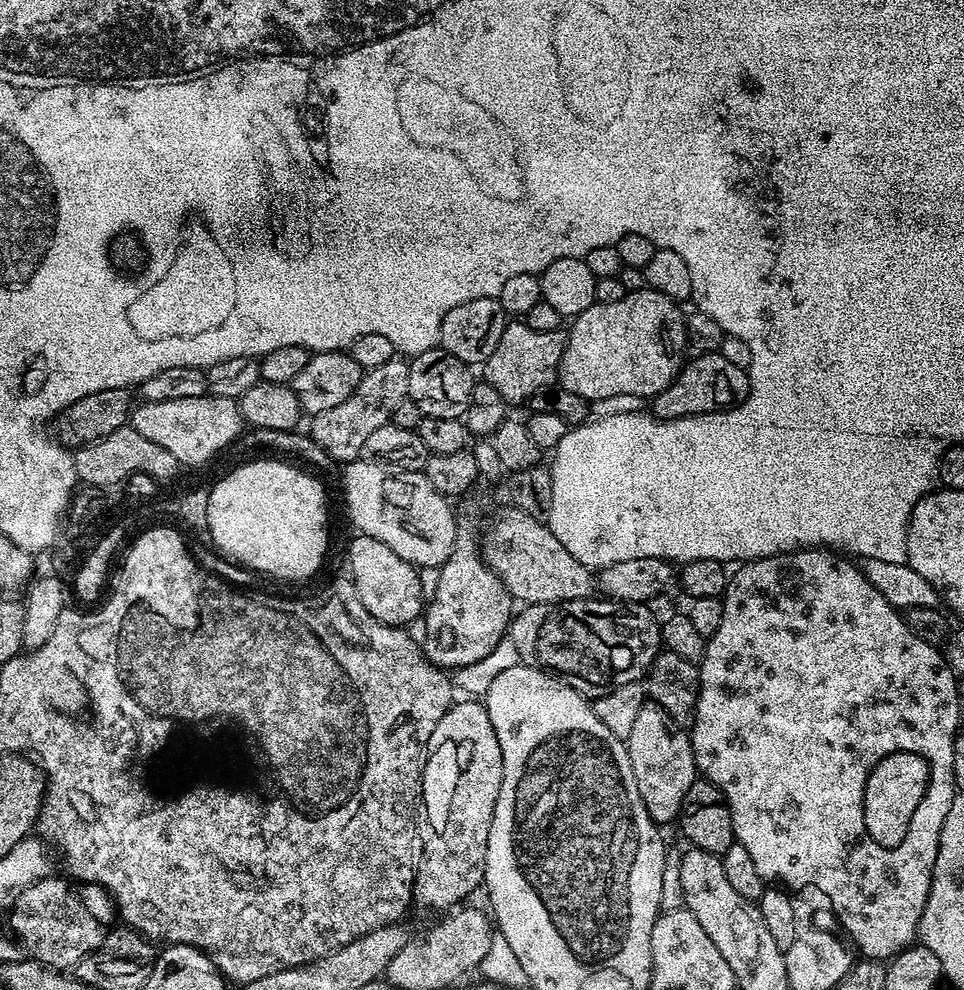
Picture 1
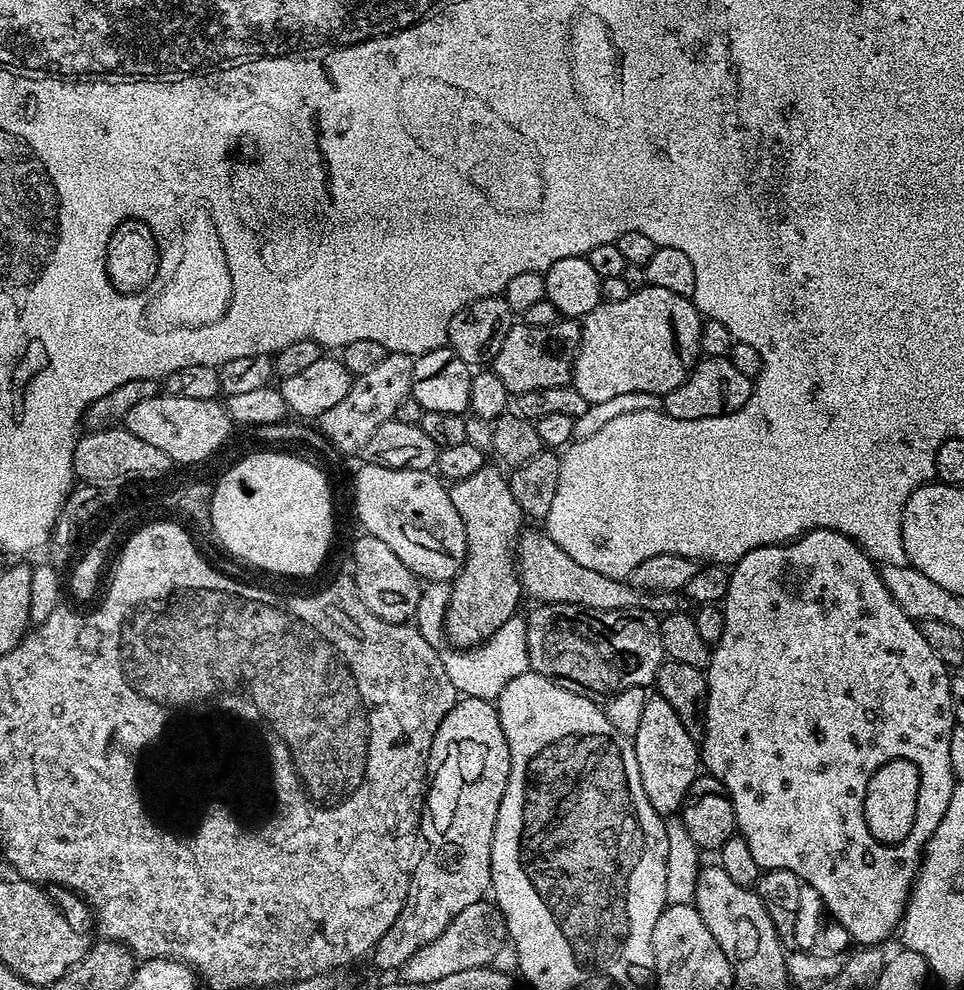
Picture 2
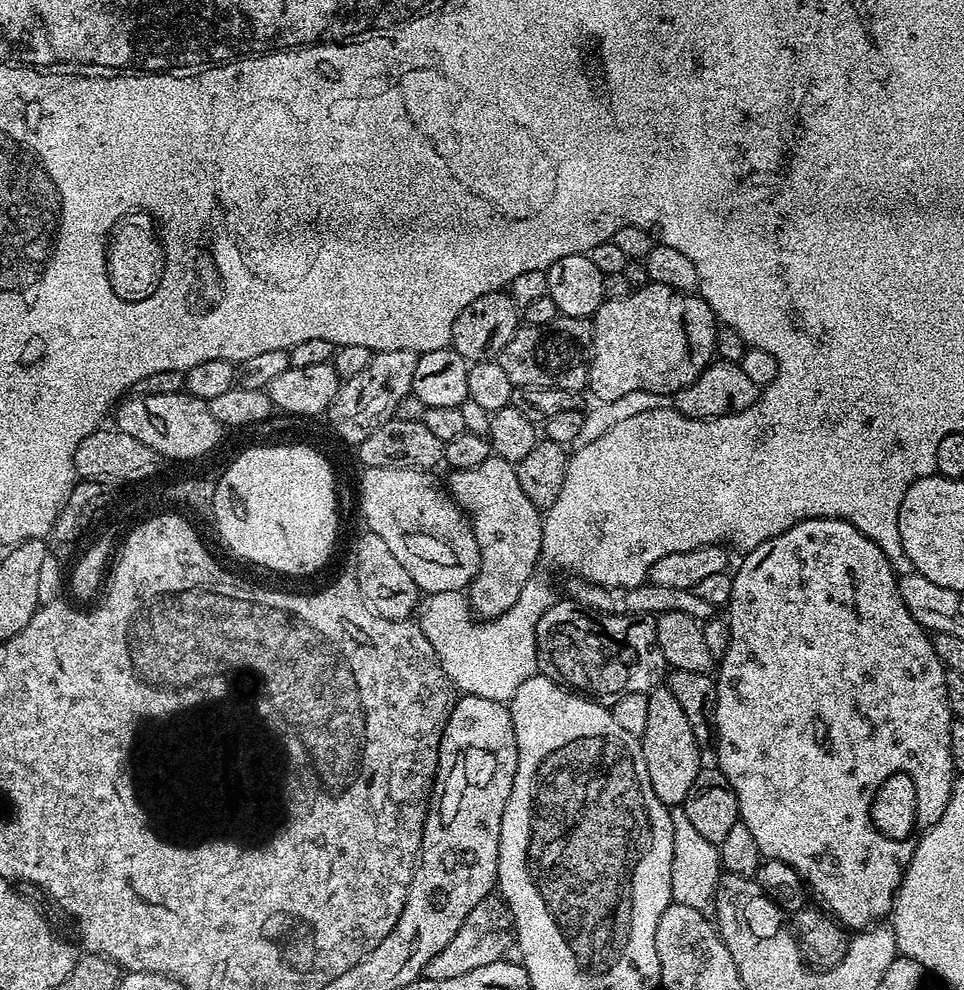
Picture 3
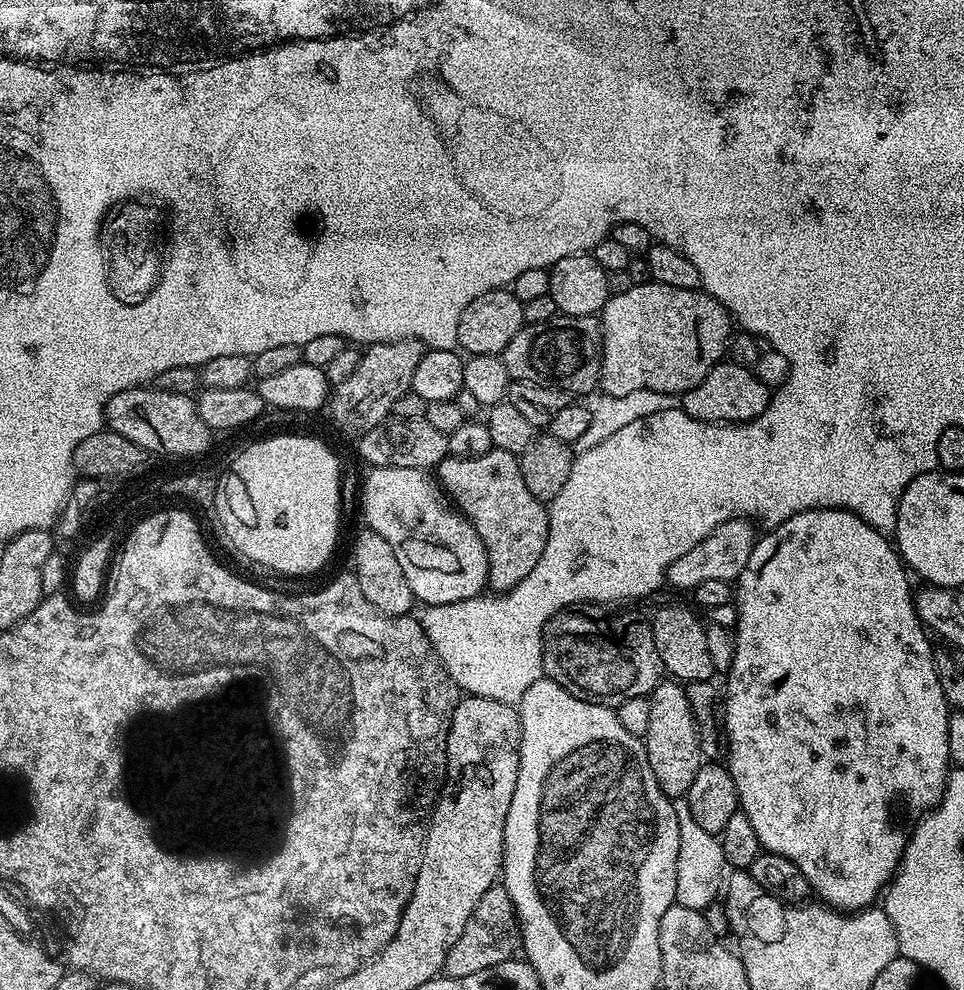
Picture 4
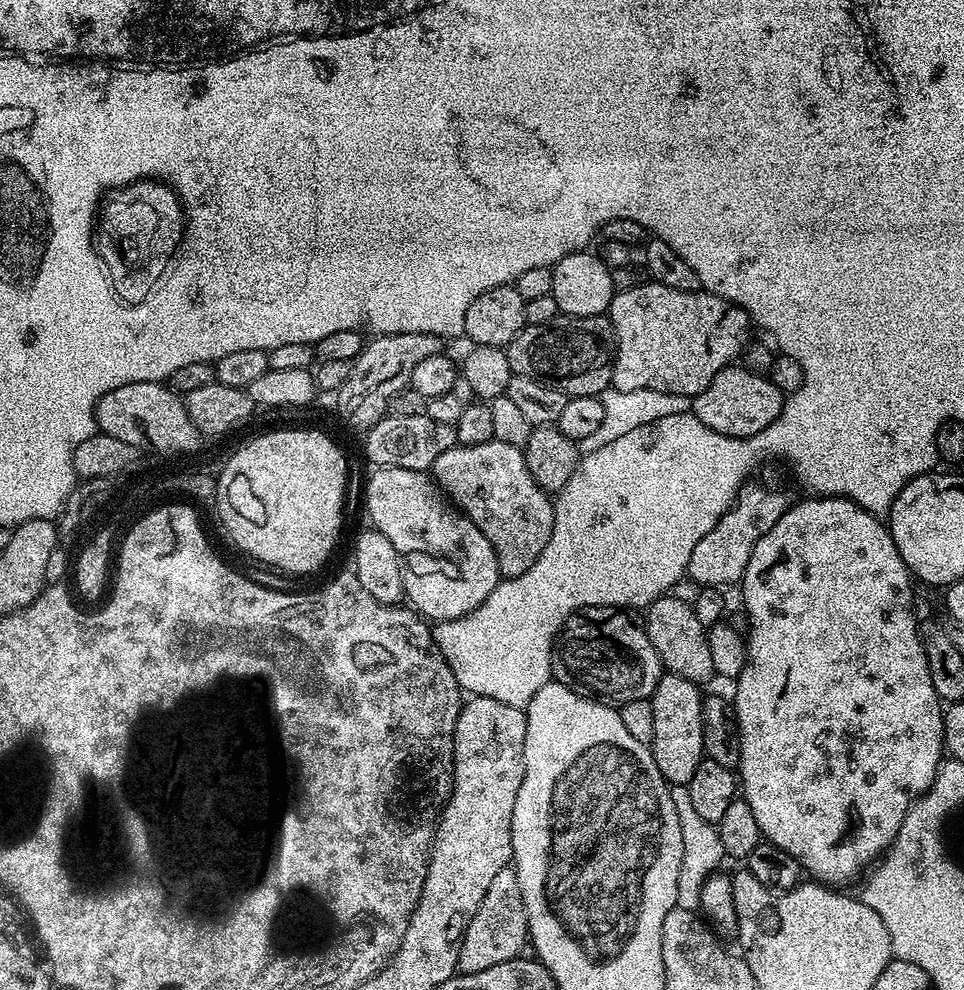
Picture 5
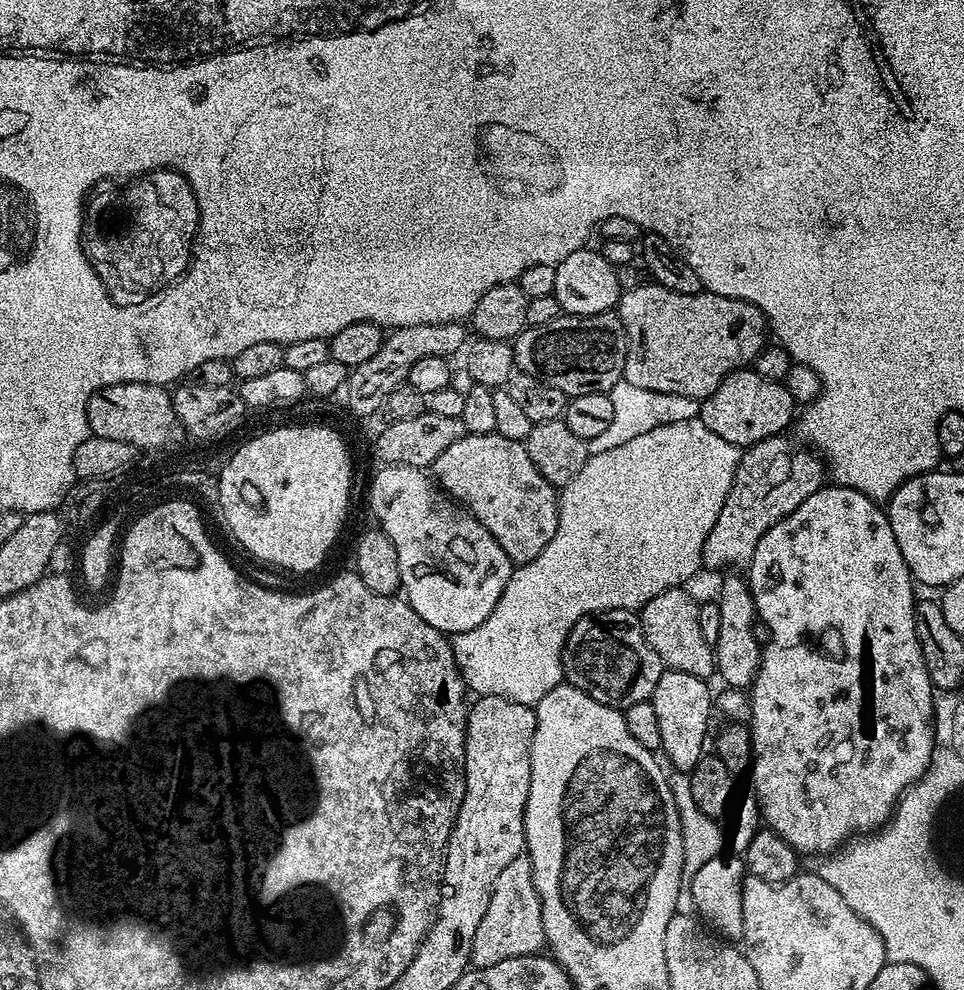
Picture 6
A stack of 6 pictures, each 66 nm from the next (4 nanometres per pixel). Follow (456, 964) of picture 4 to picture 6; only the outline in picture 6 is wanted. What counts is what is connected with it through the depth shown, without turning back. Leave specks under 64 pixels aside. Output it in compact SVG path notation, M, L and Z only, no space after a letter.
M522 854L498 874L488 897L486 914L474 930L472 943L472 968L494 966L494 962L506 962L506 958L537 955L545 947L544 927L542 926L542 906L538 890L532 881L532 863Z

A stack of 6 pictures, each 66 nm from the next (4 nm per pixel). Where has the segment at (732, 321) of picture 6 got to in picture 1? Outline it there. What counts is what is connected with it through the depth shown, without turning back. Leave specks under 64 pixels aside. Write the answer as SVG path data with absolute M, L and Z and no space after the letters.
M645 286L645 288L637 292L627 292L622 298L622 302L594 303L586 310L582 310L582 314L571 321L572 328L567 329L568 341L560 363L559 387L570 394L578 394L590 402L602 398L614 398L614 394L638 394L645 398L657 396L662 390L666 390L666 386L670 386L672 379L676 377L686 363L684 352L686 353L688 348L688 326L685 313L680 313L680 308L681 305L677 301L666 298L666 294L656 292L652 288Z

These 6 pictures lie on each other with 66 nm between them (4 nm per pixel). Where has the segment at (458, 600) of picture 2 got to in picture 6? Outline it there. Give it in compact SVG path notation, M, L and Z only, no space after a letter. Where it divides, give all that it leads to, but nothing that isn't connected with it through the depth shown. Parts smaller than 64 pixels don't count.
M496 431L473 436L465 434L458 438L458 442L454 442L454 446L438 454L430 472L443 491L463 506L475 520L482 522L482 526L486 526L490 534L494 534L498 546L506 550L513 565L528 564L538 558L538 554L546 550L546 542L554 538L554 530L558 530L560 501L557 489L553 488L550 482L546 482L542 474L538 474L534 462L530 462L527 447L521 441L502 438Z

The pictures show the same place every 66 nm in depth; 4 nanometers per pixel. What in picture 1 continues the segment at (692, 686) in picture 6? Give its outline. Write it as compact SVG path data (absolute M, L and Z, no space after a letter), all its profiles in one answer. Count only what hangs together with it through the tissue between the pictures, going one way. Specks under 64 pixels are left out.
M646 702L638 710L634 727L626 738L630 766L634 766L634 778L638 782L638 794L657 825L665 826L677 819L686 798L686 790L698 779L692 737L662 706Z

